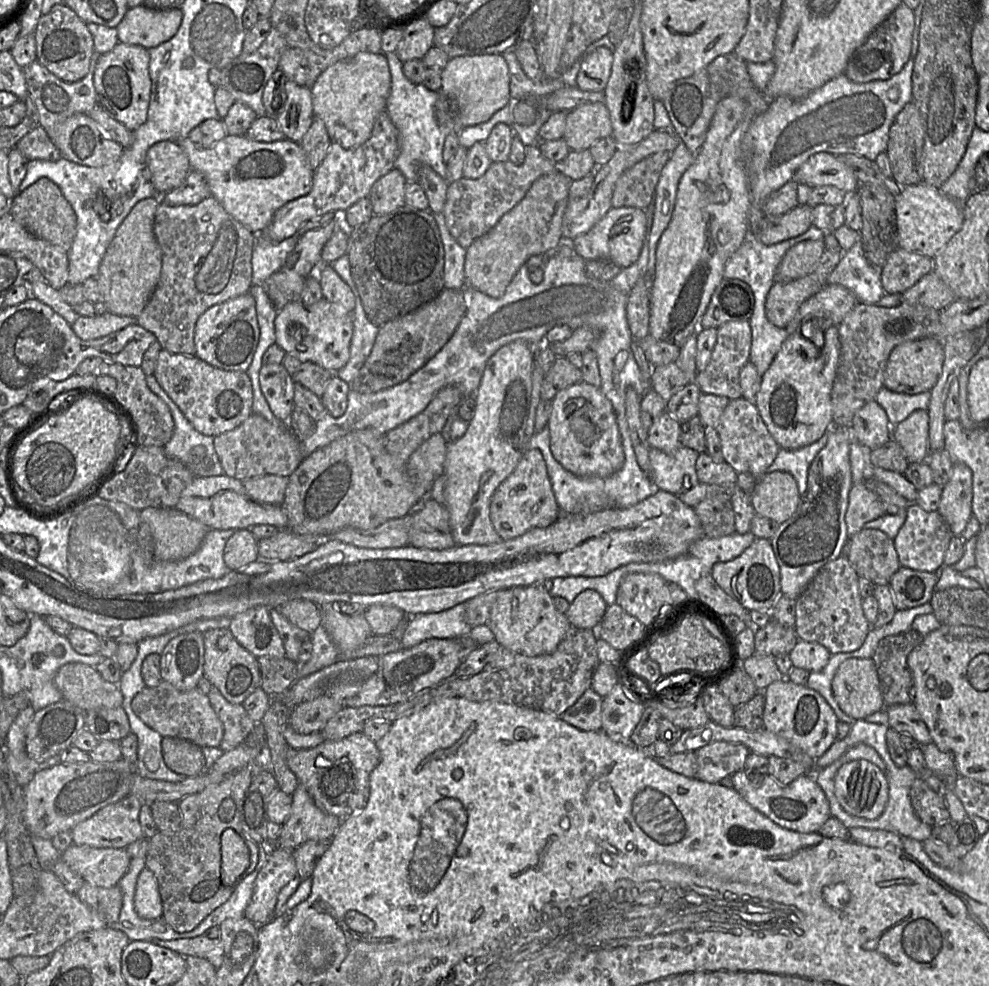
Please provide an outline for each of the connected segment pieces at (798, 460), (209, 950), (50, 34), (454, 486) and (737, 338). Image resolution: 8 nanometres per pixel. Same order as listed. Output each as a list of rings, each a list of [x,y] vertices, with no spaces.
[[[832,426],[829,427],[829,430],[817,441],[814,443],[799,448],[799,449],[793,449],[793,450],[785,450],[780,449],[777,453],[776,458],[774,459],[773,463],[769,466],[766,473],[774,472],[774,471],[781,471],[791,474],[798,486],[798,490],[800,495],[802,496],[806,489],[807,489],[807,479],[808,479],[808,470],[809,467],[816,457],[816,455],[826,446],[828,443],[828,432],[832,429]]]
[[[206,935],[177,940],[151,940],[154,944],[170,949],[184,957],[196,956],[208,960],[216,969],[224,961],[224,947],[220,939],[210,939]]]
[[[54,5],[49,13],[41,16],[34,35],[36,60],[59,79],[77,82],[89,73],[91,57],[95,51],[93,37],[87,23],[67,5]]]
[[[517,340],[502,346],[488,360],[476,391],[474,416],[463,436],[450,441],[444,464],[446,485],[444,506],[450,515],[450,527],[456,545],[491,545],[502,541],[490,519],[490,501],[499,484],[509,476],[521,460],[526,445],[534,434],[535,410],[531,399],[535,352],[529,343]]]
[[[749,321],[727,322],[717,328],[717,341],[712,351],[710,361],[706,368],[697,372],[693,383],[698,385],[702,394],[714,394],[726,397],[729,400],[742,398],[742,389],[739,383],[739,376],[743,366],[749,361],[752,344],[752,331]]]

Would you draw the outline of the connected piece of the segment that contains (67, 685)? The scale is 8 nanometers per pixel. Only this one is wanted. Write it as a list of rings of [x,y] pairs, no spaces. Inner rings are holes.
[[[81,662],[62,665],[55,674],[54,683],[62,699],[84,712],[119,707],[123,700],[118,683],[104,680],[95,667]]]

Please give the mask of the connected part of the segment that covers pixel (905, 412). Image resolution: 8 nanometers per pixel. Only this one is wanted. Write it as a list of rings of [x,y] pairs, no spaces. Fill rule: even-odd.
[[[882,388],[877,393],[874,401],[884,409],[889,423],[895,426],[914,411],[919,409],[927,410],[930,401],[930,392],[908,395]]]

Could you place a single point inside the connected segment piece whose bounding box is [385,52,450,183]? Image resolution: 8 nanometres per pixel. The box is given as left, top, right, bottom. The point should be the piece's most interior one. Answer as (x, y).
(411, 107)

